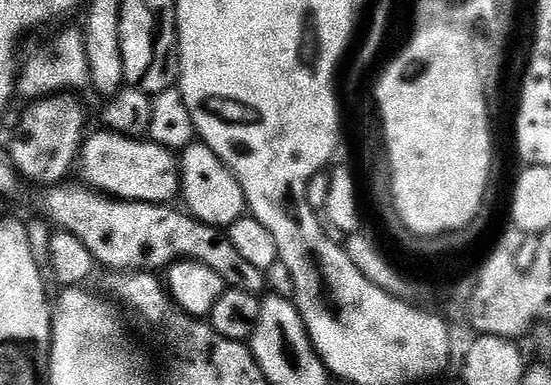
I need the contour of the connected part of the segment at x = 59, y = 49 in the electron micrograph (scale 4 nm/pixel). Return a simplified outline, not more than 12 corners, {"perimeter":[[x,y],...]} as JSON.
{"perimeter":[[85,36],[26,41],[17,90],[25,100],[90,85]]}

